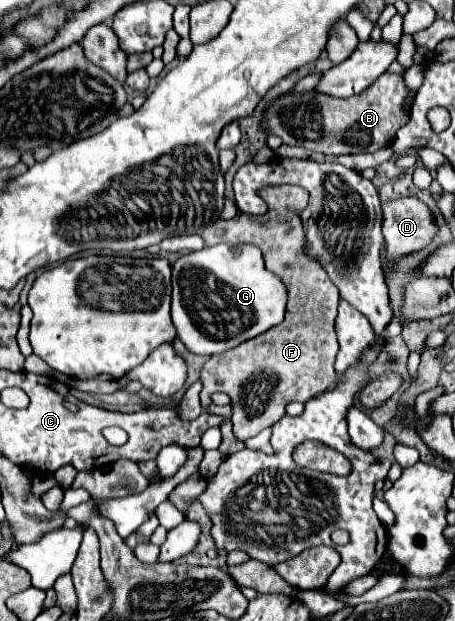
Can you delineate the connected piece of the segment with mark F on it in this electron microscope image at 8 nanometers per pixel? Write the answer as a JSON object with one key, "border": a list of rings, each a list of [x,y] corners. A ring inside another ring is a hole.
{"border":[[[296,185],[268,187],[262,191],[262,197],[266,197],[270,205],[266,215],[240,213],[230,221],[220,219],[202,231],[206,241],[218,239],[232,245],[258,245],[264,255],[266,269],[278,275],[288,289],[286,317],[280,325],[240,343],[234,351],[210,357],[200,373],[202,389],[218,389],[230,395],[234,435],[240,441],[246,441],[262,429],[278,423],[286,415],[286,405],[290,401],[306,403],[332,387],[338,379],[334,369],[338,353],[338,341],[334,335],[338,289],[322,265],[306,253],[306,233],[298,219],[298,211],[308,203],[306,189]]]}

